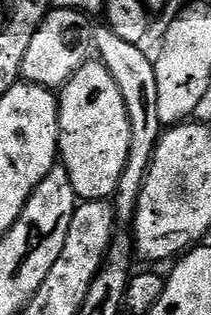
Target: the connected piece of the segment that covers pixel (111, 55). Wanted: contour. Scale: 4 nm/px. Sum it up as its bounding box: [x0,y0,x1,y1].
[94,23,164,222]

